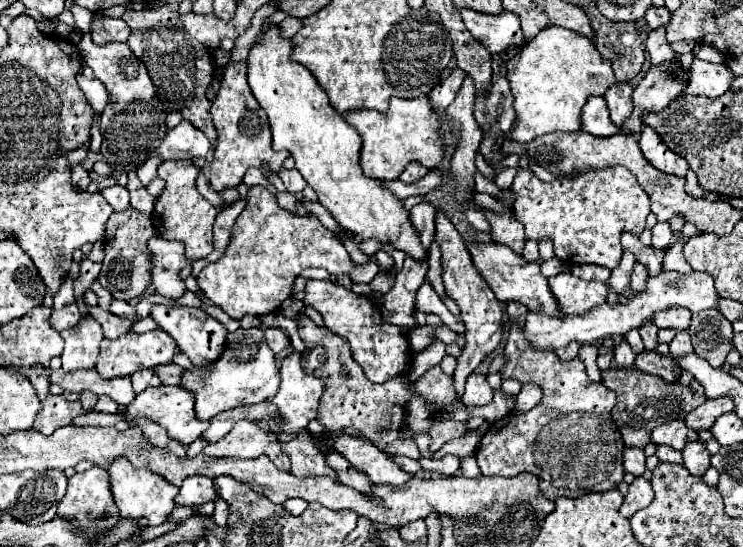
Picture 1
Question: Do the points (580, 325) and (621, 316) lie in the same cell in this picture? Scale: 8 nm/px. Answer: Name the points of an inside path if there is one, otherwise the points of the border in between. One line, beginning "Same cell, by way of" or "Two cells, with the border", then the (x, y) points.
Same cell, by way of (602, 322)

